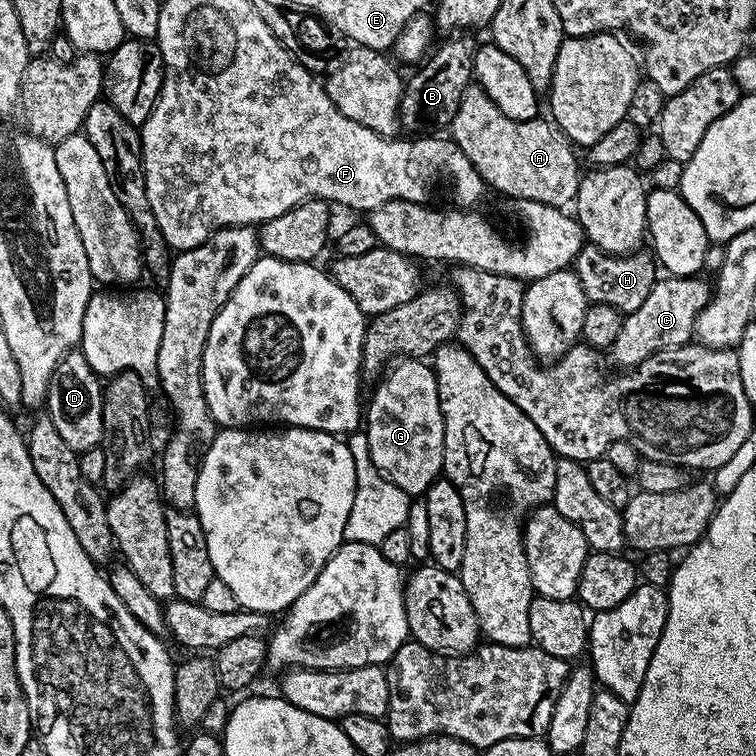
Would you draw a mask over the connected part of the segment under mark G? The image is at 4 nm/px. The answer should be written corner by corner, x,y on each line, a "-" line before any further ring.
404,358
396,366
392,373
389,371
379,381
381,384
377,386
372,401
366,404
370,458
378,471
394,482
394,486
398,486
409,498
420,498
433,482
441,479
444,470
444,415
440,409
436,373
431,367
420,358

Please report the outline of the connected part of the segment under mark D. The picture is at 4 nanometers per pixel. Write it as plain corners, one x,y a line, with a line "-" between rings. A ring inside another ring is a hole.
78,350
65,354
50,378
46,412
51,416
54,426
58,426
58,434
66,441
66,446
70,446
70,450
79,454
91,448
101,447
104,439
103,405
102,380
94,365
86,362
86,358

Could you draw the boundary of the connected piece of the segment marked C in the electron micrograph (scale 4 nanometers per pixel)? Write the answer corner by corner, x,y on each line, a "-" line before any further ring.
699,275
671,276
657,279
650,290
650,298
638,306
636,312
624,316
622,330
618,330
618,338
613,342
610,355
616,364
624,370
637,368
654,354
667,348
677,348
689,343
696,330
696,319
710,303
708,284

